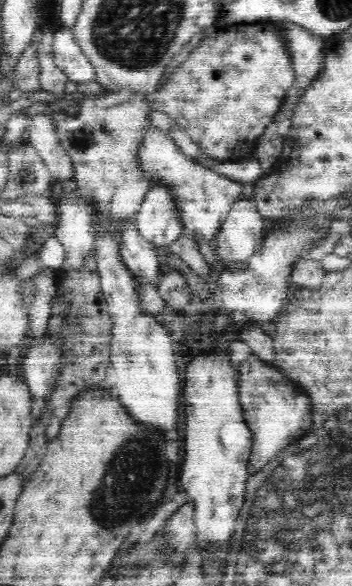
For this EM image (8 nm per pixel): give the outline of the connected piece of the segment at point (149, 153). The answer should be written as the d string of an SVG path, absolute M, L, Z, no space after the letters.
M156 127L146 131L146 137L142 139L138 147L138 161L136 162L144 167L150 179L164 183L165 188L172 192L176 213L183 224L182 228L186 233L192 233L196 241L208 240L208 243L213 243L232 205L244 193L242 183L220 175L210 168L205 168L193 158L180 153L174 141L170 141Z

